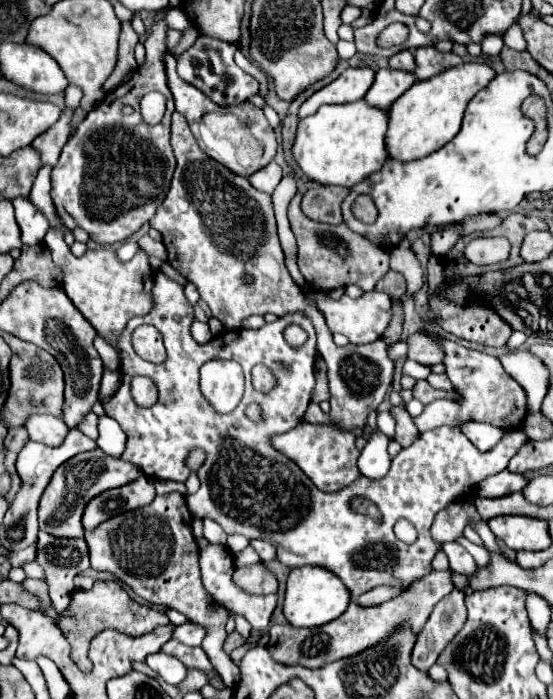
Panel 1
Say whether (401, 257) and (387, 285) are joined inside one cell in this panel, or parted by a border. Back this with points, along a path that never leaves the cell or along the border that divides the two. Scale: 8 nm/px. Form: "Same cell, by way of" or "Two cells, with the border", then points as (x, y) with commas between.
Two cells, with the border (390, 270), (402, 273), (405, 276), (405, 279), (407, 280), (407, 293)

